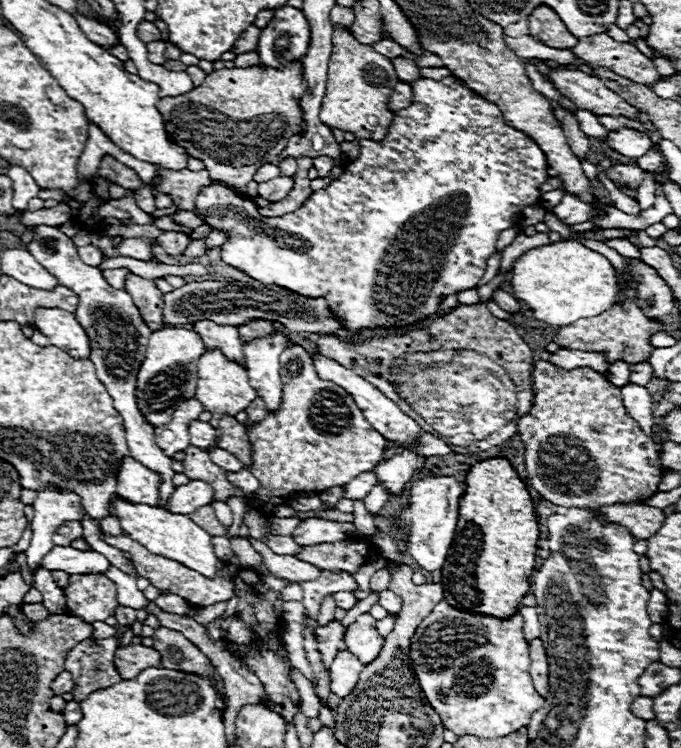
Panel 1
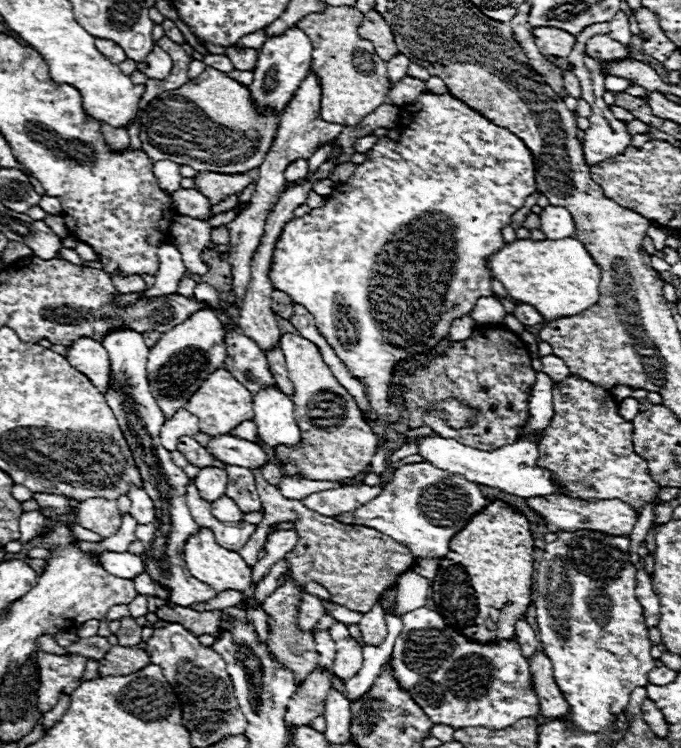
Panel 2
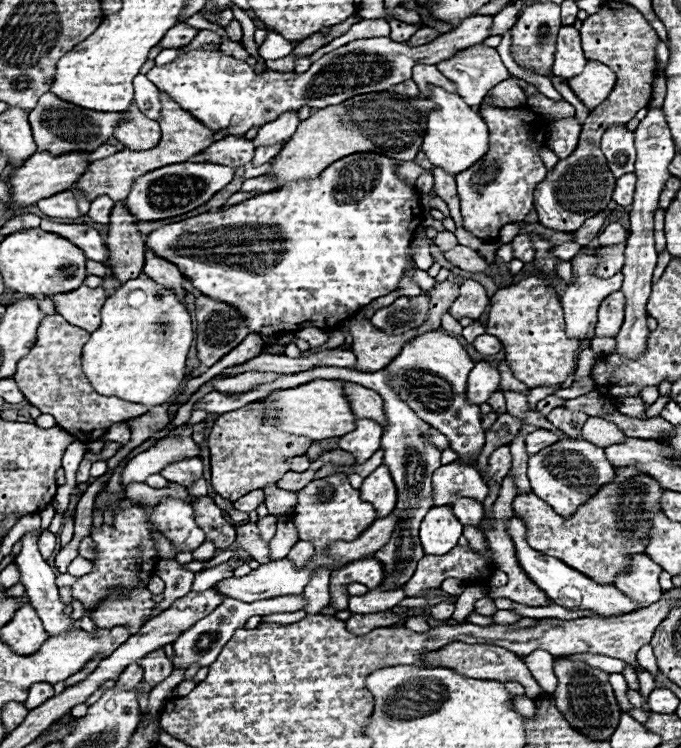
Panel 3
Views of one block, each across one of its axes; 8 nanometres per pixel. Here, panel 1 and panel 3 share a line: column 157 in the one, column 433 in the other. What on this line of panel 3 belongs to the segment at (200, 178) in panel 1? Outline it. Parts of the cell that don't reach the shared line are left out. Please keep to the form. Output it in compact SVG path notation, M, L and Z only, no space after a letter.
M434 168L432 174L434 174L434 194L440 196L448 204L452 220L456 222L456 226L460 226L462 224L462 214L460 214L460 202L458 202L454 176L444 172L442 168Z

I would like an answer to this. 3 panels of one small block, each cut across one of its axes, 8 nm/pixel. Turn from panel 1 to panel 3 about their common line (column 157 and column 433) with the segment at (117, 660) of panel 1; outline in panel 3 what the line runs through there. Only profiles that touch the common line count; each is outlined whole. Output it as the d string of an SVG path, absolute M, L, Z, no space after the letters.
M450 642L440 650L422 654L422 660L426 664L432 666L442 666L442 668L450 668L456 670L462 676L472 676L472 678L488 678L488 680L496 680L496 682L520 682L526 688L526 696L534 698L542 692L542 688L538 686L538 682L532 678L530 670L526 668L526 664L510 650L504 650L500 646L488 646L488 644L466 644L466 642Z

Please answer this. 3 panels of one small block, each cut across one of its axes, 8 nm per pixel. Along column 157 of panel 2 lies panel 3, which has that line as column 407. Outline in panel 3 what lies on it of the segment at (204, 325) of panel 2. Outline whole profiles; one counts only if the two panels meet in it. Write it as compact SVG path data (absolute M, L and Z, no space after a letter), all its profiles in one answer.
M442 330L420 334L410 340L386 368L394 372L390 384L398 388L398 394L422 416L422 420L448 438L450 448L458 452L458 456L476 456L476 452L482 450L484 428L480 424L480 406L468 402L466 396L466 380L474 362L458 338L452 338Z

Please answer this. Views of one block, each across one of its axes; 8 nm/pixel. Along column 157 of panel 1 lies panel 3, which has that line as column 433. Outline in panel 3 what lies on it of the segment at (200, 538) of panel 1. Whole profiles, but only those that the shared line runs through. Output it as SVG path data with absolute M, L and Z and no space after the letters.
M434 506L420 522L420 540L426 554L450 552L462 536L462 524L452 514L450 506Z

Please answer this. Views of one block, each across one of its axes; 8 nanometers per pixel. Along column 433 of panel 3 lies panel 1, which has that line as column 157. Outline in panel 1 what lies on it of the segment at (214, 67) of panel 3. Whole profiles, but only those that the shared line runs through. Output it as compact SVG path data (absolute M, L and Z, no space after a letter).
M162 40L158 42L148 42L148 60L154 62L154 64L164 64L166 58L164 58L164 52L166 52L166 44Z

